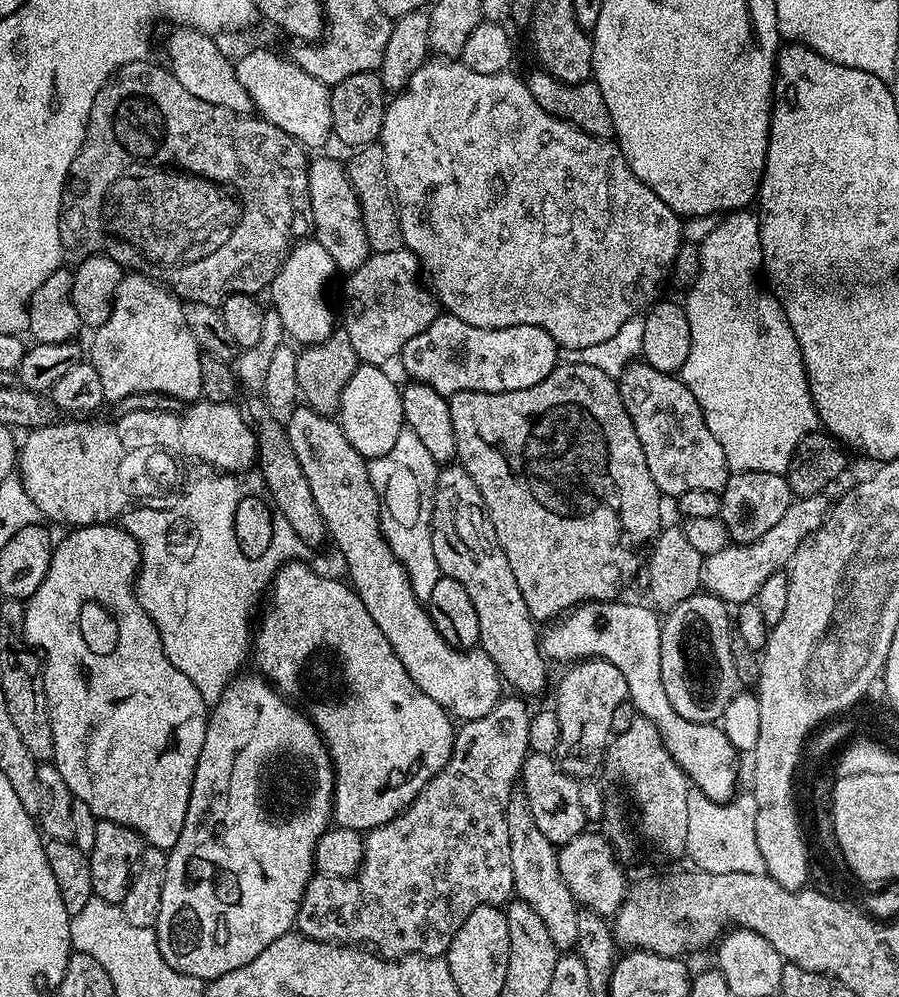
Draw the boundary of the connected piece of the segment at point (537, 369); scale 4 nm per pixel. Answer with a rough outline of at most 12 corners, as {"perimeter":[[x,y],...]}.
{"perimeter":[[441,314],[402,346],[415,383],[526,390],[556,369],[538,326]]}

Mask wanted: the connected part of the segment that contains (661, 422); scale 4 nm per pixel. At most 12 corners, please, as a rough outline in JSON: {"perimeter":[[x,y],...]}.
{"perimeter":[[679,378],[619,381],[654,486],[726,486],[722,442]]}

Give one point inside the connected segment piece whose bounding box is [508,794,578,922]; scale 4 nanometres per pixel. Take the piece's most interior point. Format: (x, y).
(535, 864)

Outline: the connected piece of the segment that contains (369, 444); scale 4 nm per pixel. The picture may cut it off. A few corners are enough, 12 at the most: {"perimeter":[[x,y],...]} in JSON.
{"perimeter":[[361,363],[342,390],[338,423],[366,458],[406,427],[400,388]]}

